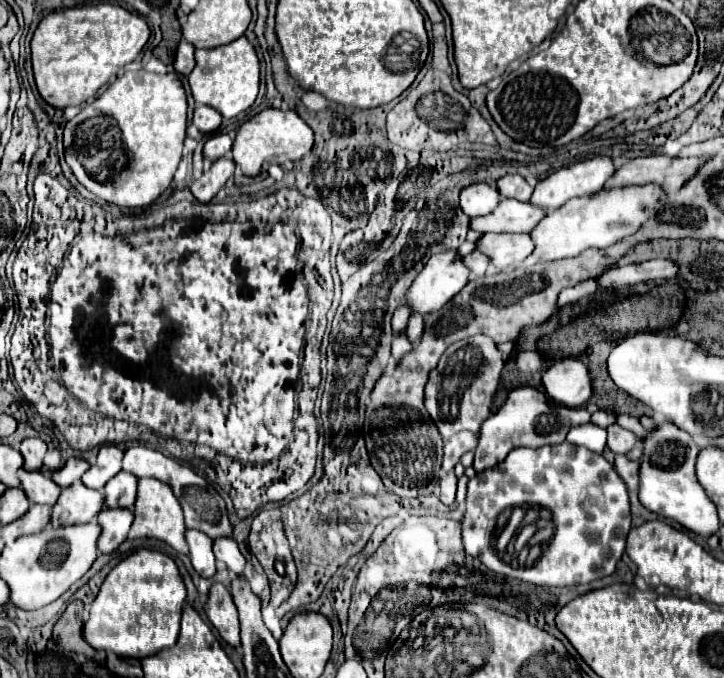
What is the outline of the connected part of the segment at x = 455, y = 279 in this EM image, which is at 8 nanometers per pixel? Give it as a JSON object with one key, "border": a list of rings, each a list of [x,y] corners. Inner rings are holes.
{"border":[[[447,250],[431,256],[427,266],[415,278],[409,290],[409,304],[413,312],[427,316],[441,310],[453,296],[457,296],[469,282],[471,270],[463,264],[457,250]]]}

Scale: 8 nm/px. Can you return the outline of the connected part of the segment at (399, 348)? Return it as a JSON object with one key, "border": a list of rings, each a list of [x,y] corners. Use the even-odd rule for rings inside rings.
{"border":[[[403,332],[403,334],[397,334],[397,336],[393,338],[391,348],[391,355],[395,364],[397,364],[399,360],[401,360],[401,356],[405,356],[409,350],[411,350],[411,342],[409,342],[407,334],[405,334],[405,332]]]}

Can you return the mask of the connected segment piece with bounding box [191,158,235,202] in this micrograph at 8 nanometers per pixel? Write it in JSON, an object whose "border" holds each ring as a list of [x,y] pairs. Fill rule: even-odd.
{"border":[[[219,158],[213,162],[213,166],[191,184],[191,192],[199,202],[209,202],[221,188],[223,184],[233,176],[235,162],[231,158]]]}

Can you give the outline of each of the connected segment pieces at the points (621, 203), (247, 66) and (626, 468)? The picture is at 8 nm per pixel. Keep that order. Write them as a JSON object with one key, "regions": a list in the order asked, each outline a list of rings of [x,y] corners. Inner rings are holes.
{"regions":[[[[659,184],[603,188],[591,196],[573,198],[561,208],[547,214],[533,230],[533,260],[561,260],[577,256],[587,248],[607,248],[625,236],[635,234],[657,210],[663,190]]],[[[245,36],[225,46],[197,50],[195,62],[195,68],[189,74],[189,86],[197,106],[205,104],[219,110],[223,118],[235,118],[255,102],[259,92],[259,58],[255,54],[253,44]]],[[[615,456],[615,470],[623,476],[629,492],[639,492],[639,464],[637,460],[629,460],[627,456]]]]}

